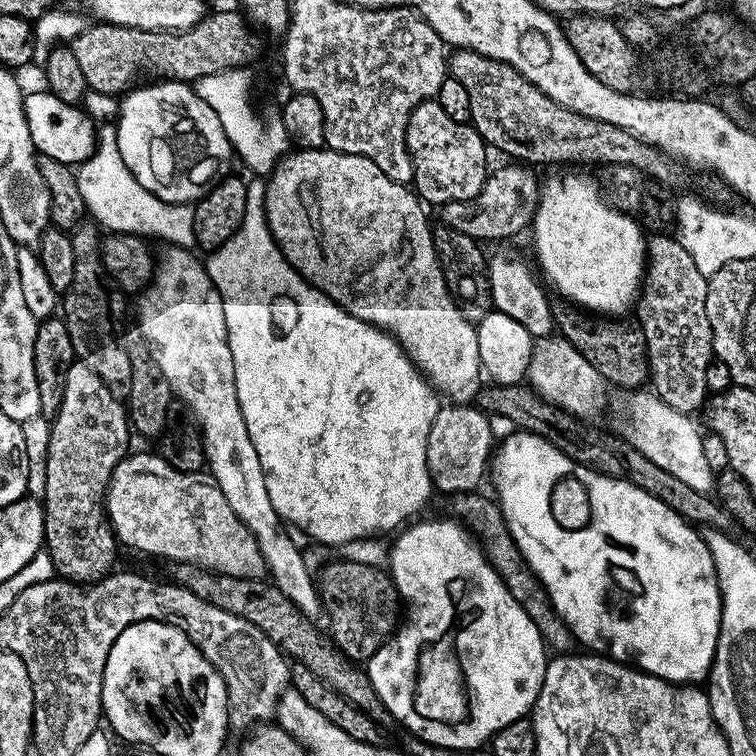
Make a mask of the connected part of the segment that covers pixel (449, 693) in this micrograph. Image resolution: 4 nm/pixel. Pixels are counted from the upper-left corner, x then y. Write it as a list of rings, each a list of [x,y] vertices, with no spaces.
[[[447,519],[424,520],[421,524],[416,524],[417,522],[409,523],[399,533],[401,536],[396,541],[391,541],[386,564],[400,593],[403,607],[405,609],[408,607],[408,616],[412,621],[404,629],[401,627],[366,661],[366,671],[378,698],[384,703],[385,713],[389,717],[393,716],[394,719],[401,720],[408,727],[407,731],[411,735],[431,744],[446,746],[447,748],[479,748],[487,745],[491,741],[492,735],[498,730],[502,730],[502,726],[510,726],[510,722],[525,719],[531,713],[540,693],[550,656],[546,651],[544,639],[538,634],[538,626],[534,626],[534,622],[530,622],[526,610],[522,610],[522,606],[518,606],[518,602],[510,594],[508,587],[500,581],[499,574],[488,563],[488,557],[485,556],[484,549],[480,547],[472,533],[455,519]]]

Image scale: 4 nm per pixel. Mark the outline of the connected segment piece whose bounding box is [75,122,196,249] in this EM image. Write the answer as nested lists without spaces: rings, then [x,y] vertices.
[[[104,122],[97,129],[96,148],[92,156],[76,168],[78,190],[89,217],[105,231],[156,236],[171,247],[191,249],[196,242],[193,228],[194,206],[168,204],[148,192],[126,167],[118,150],[115,123]]]

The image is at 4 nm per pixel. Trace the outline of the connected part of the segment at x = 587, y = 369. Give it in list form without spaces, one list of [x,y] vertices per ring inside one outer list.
[[[559,334],[535,337],[526,380],[541,398],[566,410],[571,416],[579,416],[585,422],[599,421],[610,391],[604,376],[598,374],[598,370],[586,362],[584,355]]]

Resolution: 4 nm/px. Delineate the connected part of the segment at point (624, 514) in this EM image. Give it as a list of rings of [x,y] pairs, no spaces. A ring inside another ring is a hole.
[[[512,430],[501,444],[499,441],[490,460],[490,480],[491,476],[492,484],[496,487],[495,499],[506,518],[506,526],[510,526],[510,534],[514,534],[514,542],[518,542],[518,550],[522,550],[526,562],[544,584],[554,610],[558,610],[558,614],[564,619],[564,624],[572,631],[573,637],[579,643],[581,640],[588,647],[585,649],[589,653],[607,656],[610,660],[619,660],[621,664],[631,664],[640,671],[654,674],[658,678],[670,681],[671,684],[688,686],[707,677],[712,670],[712,659],[716,653],[722,602],[718,578],[714,570],[714,558],[710,558],[710,550],[703,535],[689,521],[683,520],[675,510],[666,506],[666,502],[654,498],[654,494],[646,494],[646,490],[630,482],[616,480],[612,476],[603,476],[592,468],[574,462],[569,456],[562,454],[558,446],[554,446],[549,440],[533,432]],[[572,511],[577,512],[577,528],[568,528],[568,523],[572,520]]]

